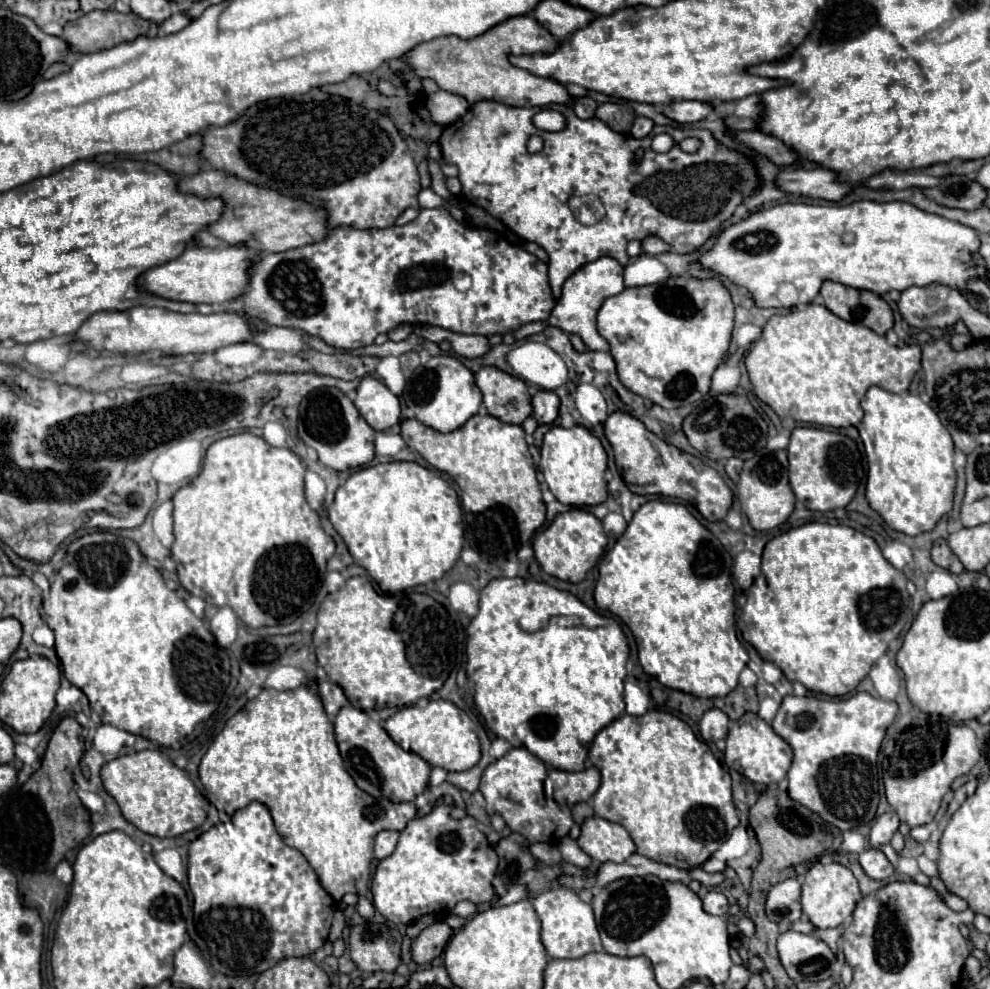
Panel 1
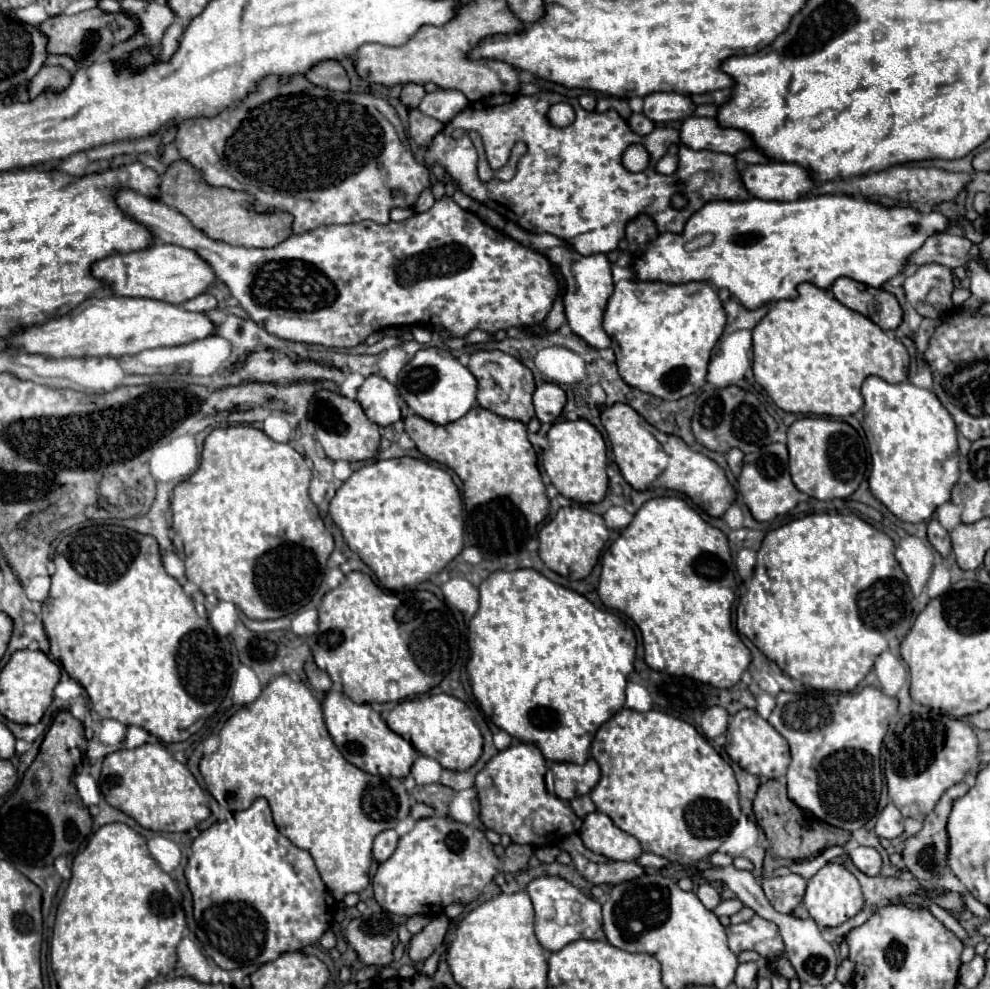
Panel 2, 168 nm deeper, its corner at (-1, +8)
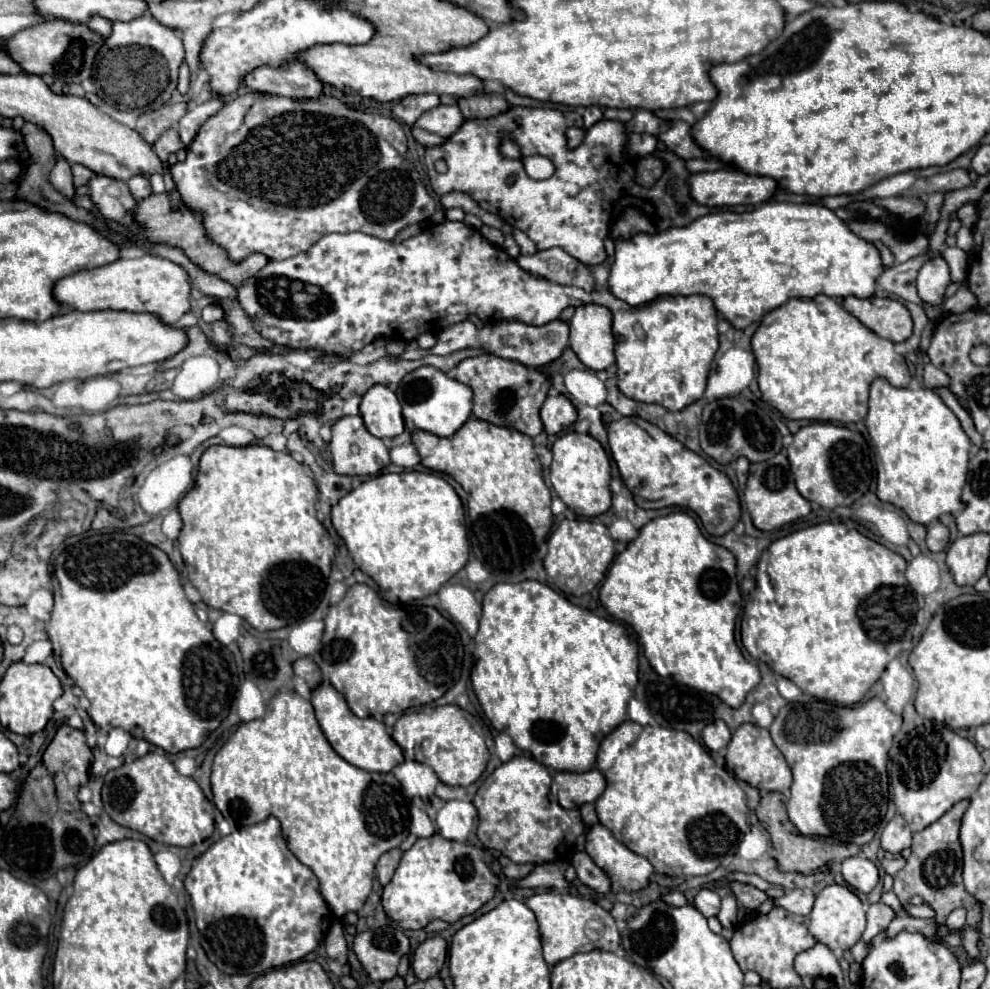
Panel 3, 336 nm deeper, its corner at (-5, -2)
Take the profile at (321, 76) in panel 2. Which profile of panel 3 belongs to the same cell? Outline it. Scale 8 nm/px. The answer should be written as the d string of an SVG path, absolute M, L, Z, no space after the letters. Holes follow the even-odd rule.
M303 62L287 68L257 68L247 76L245 84L255 92L267 92L289 98L319 98L323 96L323 80Z

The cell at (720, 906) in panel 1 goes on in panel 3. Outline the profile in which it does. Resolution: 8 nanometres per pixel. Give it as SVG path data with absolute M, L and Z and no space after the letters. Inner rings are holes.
M701 888L701 892L695 896L695 908L705 916L717 916L719 912L719 906L721 906L721 898L715 890L711 888Z

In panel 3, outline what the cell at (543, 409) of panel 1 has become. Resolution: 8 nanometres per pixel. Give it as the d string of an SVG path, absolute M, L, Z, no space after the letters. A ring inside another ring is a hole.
M557 394L557 396L545 398L545 402L541 406L541 422L543 422L543 428L549 436L563 432L575 420L577 420L577 412L567 396Z

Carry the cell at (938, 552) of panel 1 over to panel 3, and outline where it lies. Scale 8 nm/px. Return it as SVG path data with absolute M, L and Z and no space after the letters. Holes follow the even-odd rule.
M933 522L927 526L927 548L931 552L941 552L949 544L949 530L941 522Z

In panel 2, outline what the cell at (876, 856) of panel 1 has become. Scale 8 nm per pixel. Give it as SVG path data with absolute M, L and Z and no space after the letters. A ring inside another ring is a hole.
M857 846L857 848L849 848L847 850L849 858L853 860L853 864L867 876L877 876L881 870L881 856L875 848L867 848L867 846Z

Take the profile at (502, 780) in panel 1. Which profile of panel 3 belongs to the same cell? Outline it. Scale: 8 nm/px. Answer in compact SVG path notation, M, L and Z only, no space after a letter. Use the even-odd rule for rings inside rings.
M515 756L487 776L473 800L479 810L477 836L483 846L503 852L503 856L511 858L515 864L565 860L585 826L578 809L564 809L549 799L550 786L547 768L527 756Z

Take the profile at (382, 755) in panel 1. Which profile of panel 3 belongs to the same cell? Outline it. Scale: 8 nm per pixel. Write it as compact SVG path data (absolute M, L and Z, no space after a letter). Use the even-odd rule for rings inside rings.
M323 682L319 688L313 690L311 702L315 706L315 714L317 714L319 726L323 728L329 744L349 764L353 764L353 766L357 766L361 770L367 770L367 772L387 774L387 772L391 772L395 766L399 766L405 760L403 750L387 734L385 724L379 722L379 720L375 720L375 718L357 718L349 710L345 698L329 682Z

